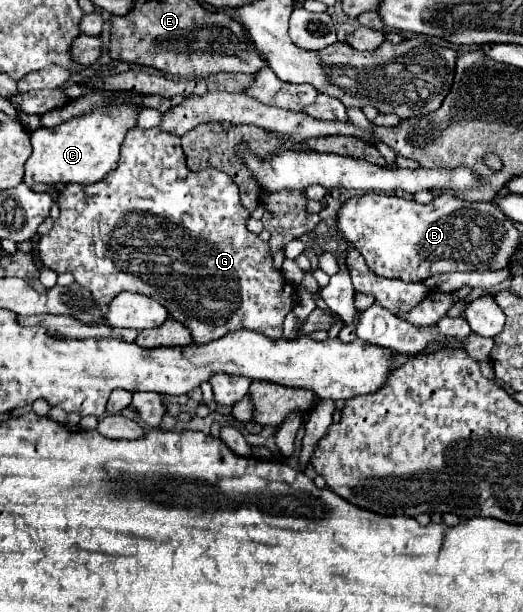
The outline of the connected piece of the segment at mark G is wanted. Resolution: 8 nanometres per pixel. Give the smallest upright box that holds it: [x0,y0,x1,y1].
[39,128,295,344]

